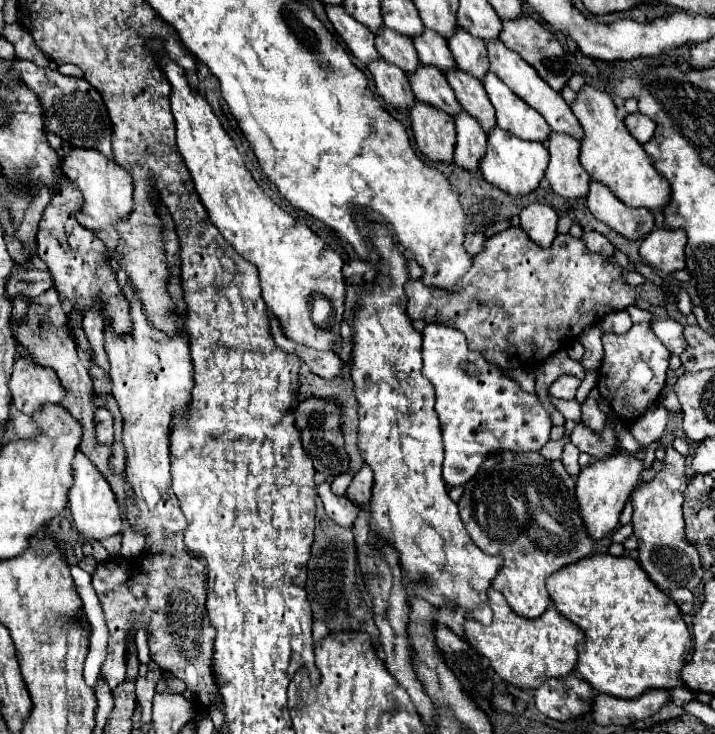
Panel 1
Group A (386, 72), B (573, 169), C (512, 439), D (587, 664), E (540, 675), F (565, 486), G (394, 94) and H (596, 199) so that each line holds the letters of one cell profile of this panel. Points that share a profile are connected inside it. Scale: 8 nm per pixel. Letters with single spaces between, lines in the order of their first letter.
A G
B
C
D
E
F
H

